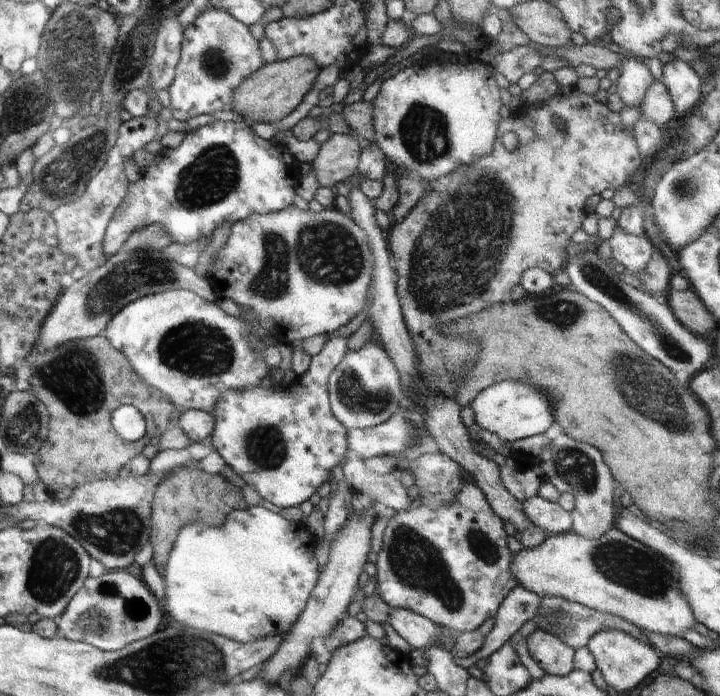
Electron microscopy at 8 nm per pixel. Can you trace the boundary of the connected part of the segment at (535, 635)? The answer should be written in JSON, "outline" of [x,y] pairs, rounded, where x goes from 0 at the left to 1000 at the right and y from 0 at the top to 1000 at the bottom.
{"outline":[[[744,904],[732,914],[732,932],[736,943],[760,968],[786,971],[797,963],[797,934],[783,918]]]}

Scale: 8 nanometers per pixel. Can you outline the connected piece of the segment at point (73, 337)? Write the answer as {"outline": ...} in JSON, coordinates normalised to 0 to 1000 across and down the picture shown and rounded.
{"outline":[[[200,358],[186,364],[164,362],[119,391],[113,401],[97,404],[83,434],[74,443],[74,451],[63,460],[54,491],[64,503],[72,503],[81,494],[143,483],[153,457],[179,434],[203,424],[247,415],[267,418],[289,434],[301,432],[297,414],[283,398],[275,397],[265,385],[236,376],[222,361]]]}

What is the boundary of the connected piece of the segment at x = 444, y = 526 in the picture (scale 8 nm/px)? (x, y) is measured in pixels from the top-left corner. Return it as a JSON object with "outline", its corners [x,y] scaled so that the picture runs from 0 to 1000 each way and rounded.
{"outline":[[[656,693],[642,694],[642,701],[636,707],[636,713],[631,716],[631,724],[625,727],[614,727],[614,730],[606,730],[606,733],[597,733],[592,727],[581,727],[575,733],[564,733],[564,736],[553,736],[547,739],[539,753],[536,753],[536,760],[532,767],[532,784],[528,793],[525,793],[525,803],[522,806],[524,823],[519,828],[525,842],[522,851],[531,858],[531,862],[536,864],[536,868],[544,875],[547,874],[564,874],[564,876],[572,876],[597,889],[611,899],[622,899],[628,905],[638,908],[644,907],[661,907],[664,901],[676,889],[688,885],[694,874],[694,868],[703,855],[717,842],[717,830],[711,828],[708,822],[708,810],[713,805],[714,796],[706,789],[706,769],[701,760],[701,750],[683,733],[681,724],[675,718],[675,713],[663,695],[656,695]]]}

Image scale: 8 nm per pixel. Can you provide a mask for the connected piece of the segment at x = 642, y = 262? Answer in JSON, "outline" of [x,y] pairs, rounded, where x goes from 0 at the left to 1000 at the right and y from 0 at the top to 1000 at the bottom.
{"outline":[[[858,322],[844,346],[851,368],[849,376],[869,385],[875,394],[892,391],[911,358],[896,338],[872,336]]]}

